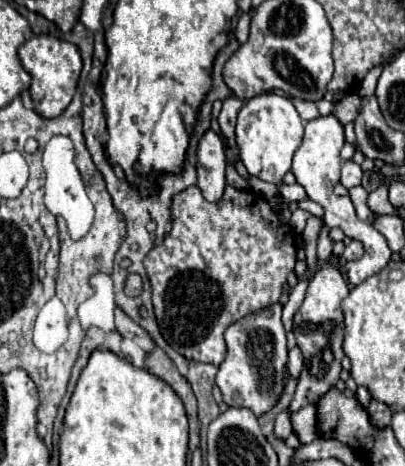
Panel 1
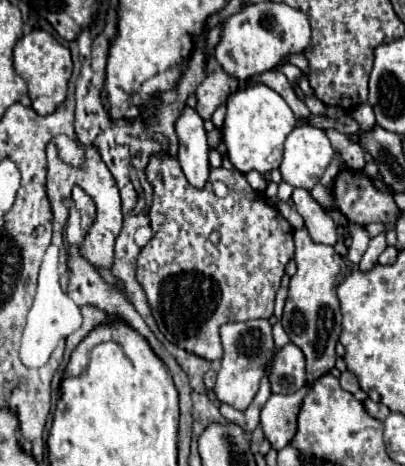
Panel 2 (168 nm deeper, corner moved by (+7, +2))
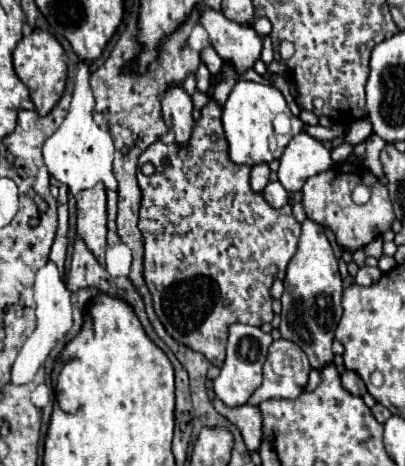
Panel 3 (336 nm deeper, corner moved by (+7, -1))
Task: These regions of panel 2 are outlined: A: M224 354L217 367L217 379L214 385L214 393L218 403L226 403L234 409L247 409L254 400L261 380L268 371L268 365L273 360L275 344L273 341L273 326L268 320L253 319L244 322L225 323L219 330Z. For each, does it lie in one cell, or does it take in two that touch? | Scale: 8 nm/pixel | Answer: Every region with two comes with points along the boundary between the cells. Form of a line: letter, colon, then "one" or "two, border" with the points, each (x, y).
A: one

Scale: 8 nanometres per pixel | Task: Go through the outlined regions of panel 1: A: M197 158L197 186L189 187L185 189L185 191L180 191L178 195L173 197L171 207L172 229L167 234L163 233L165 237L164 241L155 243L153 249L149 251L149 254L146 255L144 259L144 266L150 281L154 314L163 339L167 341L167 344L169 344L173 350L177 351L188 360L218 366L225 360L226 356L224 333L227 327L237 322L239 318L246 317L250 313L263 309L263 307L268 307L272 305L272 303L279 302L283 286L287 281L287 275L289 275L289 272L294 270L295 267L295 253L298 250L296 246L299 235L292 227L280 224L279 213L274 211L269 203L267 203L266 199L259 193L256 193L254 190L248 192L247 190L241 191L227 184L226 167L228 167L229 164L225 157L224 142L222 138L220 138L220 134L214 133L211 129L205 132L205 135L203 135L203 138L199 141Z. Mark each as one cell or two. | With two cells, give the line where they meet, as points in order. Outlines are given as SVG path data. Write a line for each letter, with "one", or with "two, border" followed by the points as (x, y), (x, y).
A: two, border (227, 184), (222, 197), (217, 202), (206, 200), (200, 193), (198, 186)

